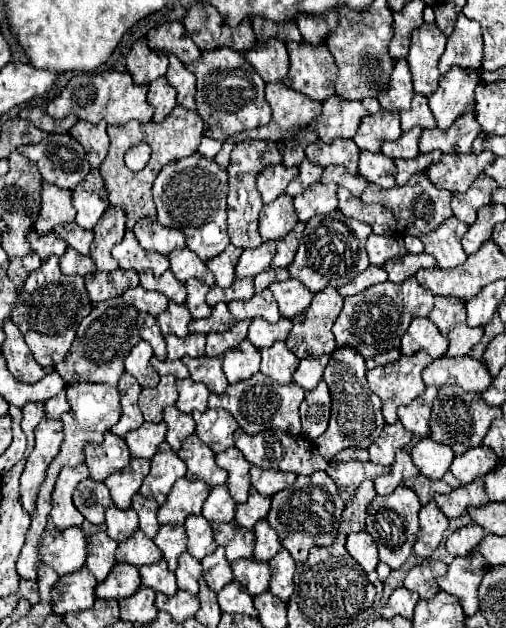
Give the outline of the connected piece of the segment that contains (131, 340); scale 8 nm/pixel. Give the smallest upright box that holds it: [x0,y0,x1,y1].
[55,297,141,387]

